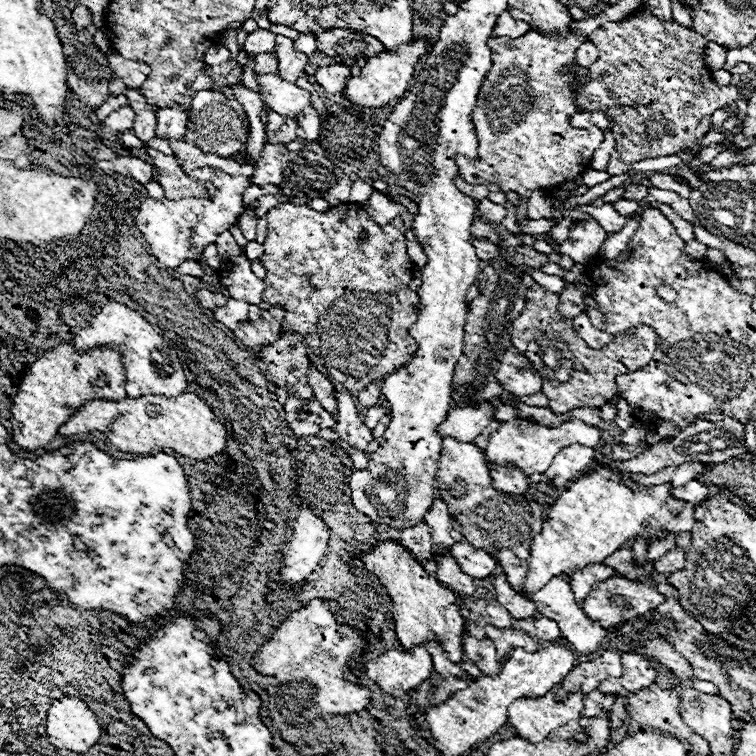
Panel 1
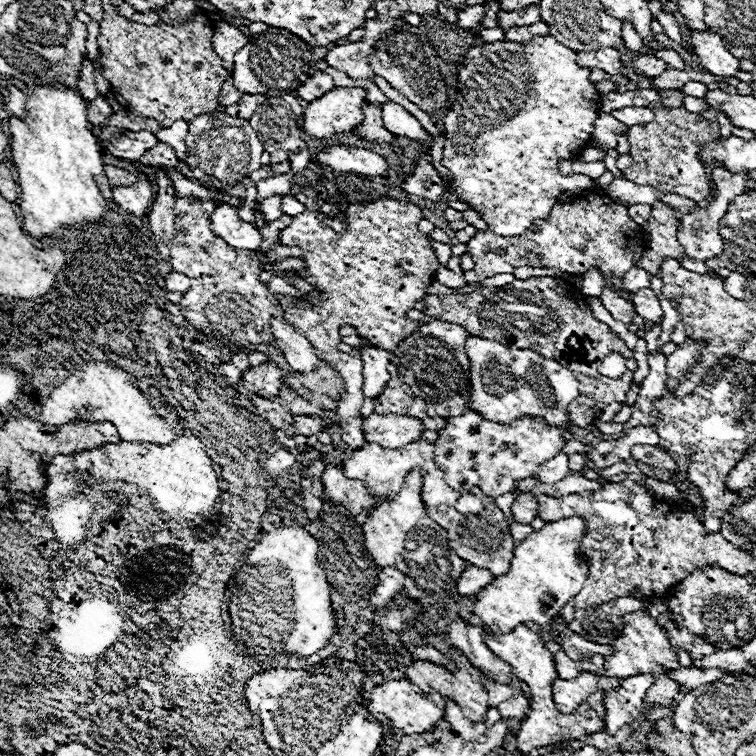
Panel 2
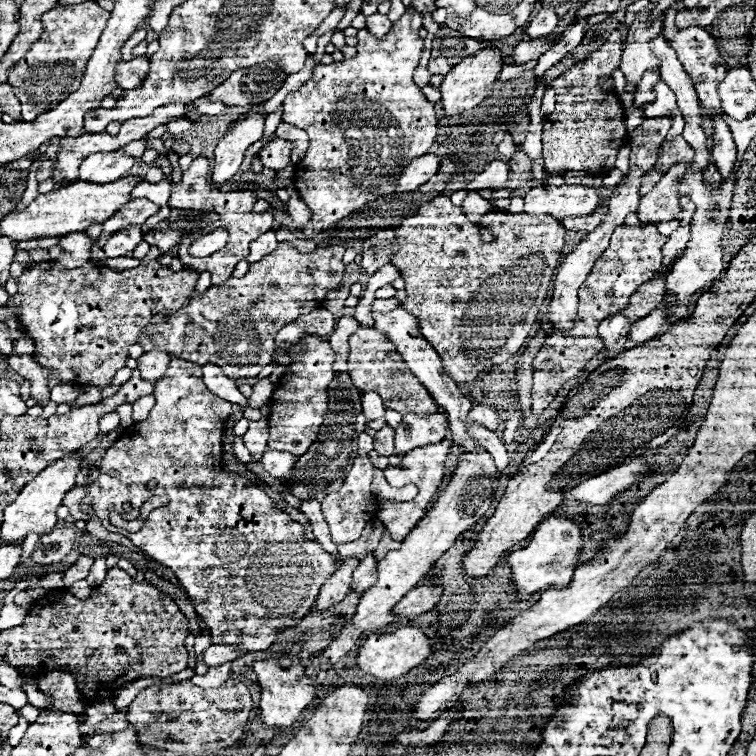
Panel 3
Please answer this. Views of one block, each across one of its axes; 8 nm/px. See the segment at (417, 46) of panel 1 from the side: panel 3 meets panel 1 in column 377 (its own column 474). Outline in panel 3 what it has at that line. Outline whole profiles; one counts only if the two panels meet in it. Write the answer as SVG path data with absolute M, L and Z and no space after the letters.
M484 48L484 50L478 50L474 56L468 56L464 58L460 64L456 64L442 80L440 84L440 102L442 102L442 108L444 108L444 114L446 116L454 116L458 112L466 112L466 110L472 110L476 108L484 98L490 96L492 88L494 88L494 82L502 70L502 58L504 54L500 50L492 50L492 48Z

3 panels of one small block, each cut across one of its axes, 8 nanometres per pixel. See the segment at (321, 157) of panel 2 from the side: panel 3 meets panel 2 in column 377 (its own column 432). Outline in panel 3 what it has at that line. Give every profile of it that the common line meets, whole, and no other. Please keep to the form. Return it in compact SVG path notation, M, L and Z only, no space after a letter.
M424 154L422 158L414 158L408 168L402 172L396 192L412 192L420 184L428 182L436 172L438 172L440 160L436 154Z

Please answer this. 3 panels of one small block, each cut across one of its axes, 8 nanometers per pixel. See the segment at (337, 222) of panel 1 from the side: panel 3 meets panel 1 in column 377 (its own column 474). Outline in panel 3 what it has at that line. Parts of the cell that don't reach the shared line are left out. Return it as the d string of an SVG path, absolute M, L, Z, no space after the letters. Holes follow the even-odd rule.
M436 196L434 200L426 202L426 204L416 212L416 216L404 218L404 220L398 224L398 228L396 228L396 240L398 240L398 244L400 244L400 250L398 250L398 254L392 258L392 264L400 270L404 282L406 282L406 294L408 294L408 298L404 300L402 306L418 318L422 336L434 346L434 350L438 350L438 354L440 354L440 358L442 358L442 362L444 362L444 372L446 372L450 378L454 378L454 382L456 382L458 386L470 384L470 382L474 382L474 380L478 378L478 368L472 368L472 366L476 366L476 364L480 364L480 362L486 362L486 360L492 360L492 358L498 356L498 354L510 354L510 356L512 356L512 354L516 354L516 352L524 346L524 340L530 336L532 326L538 322L538 314L540 314L542 304L544 304L544 300L546 300L546 292L548 292L548 288L550 288L550 284L552 284L554 270L558 268L560 252L562 252L562 246L564 246L564 236L566 236L566 228L562 226L560 220L556 220L556 218L552 218L552 216L528 216L528 214L524 214L524 212L520 212L520 214L510 214L510 212L502 212L502 210L492 210L492 212L488 212L488 214L482 216L482 224L474 224L474 222L470 222L470 220L466 218L466 214L464 214L464 210L462 210L460 206L454 206L454 204L450 202L448 196ZM478 226L490 228L490 230L496 234L498 240L494 240L492 244L484 244L484 242L480 240Z

